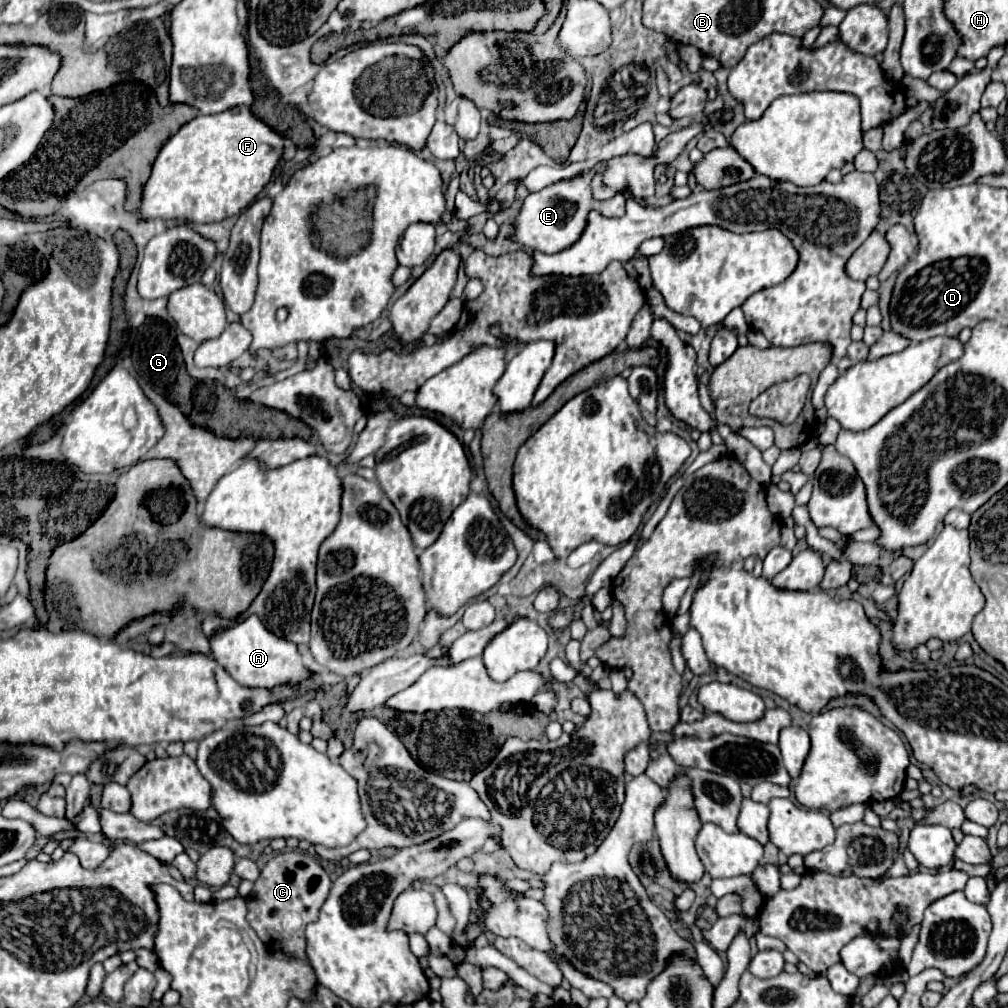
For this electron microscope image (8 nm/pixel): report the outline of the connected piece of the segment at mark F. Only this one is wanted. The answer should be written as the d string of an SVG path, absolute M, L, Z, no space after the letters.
M233 107L215 115L199 113L195 119L185 123L161 149L153 165L153 173L143 187L143 205L139 217L213 223L241 213L271 181L273 171L283 155L283 143L285 137L271 129L265 121L257 119L249 107Z

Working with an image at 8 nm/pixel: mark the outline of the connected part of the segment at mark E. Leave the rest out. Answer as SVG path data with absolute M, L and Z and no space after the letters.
M599 161L595 167L591 167L583 175L575 175L571 179L557 181L539 193L531 193L525 199L521 213L517 217L515 239L533 251L559 253L579 241L579 235L583 235L583 231L587 227L587 215L591 211L599 211L603 217L615 217L615 219L623 217L625 215L623 195L615 195L605 201L591 199L591 175L595 175L595 171L603 171L603 163L607 163L607 161Z

